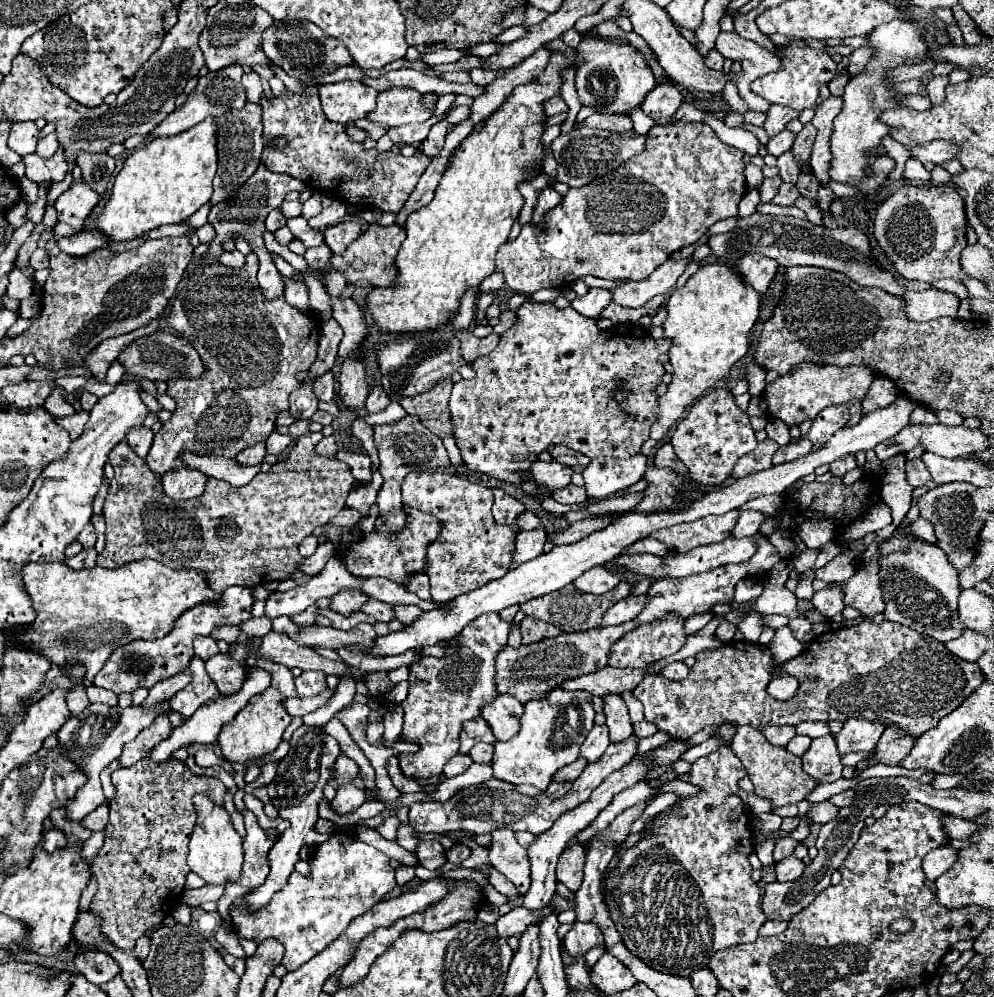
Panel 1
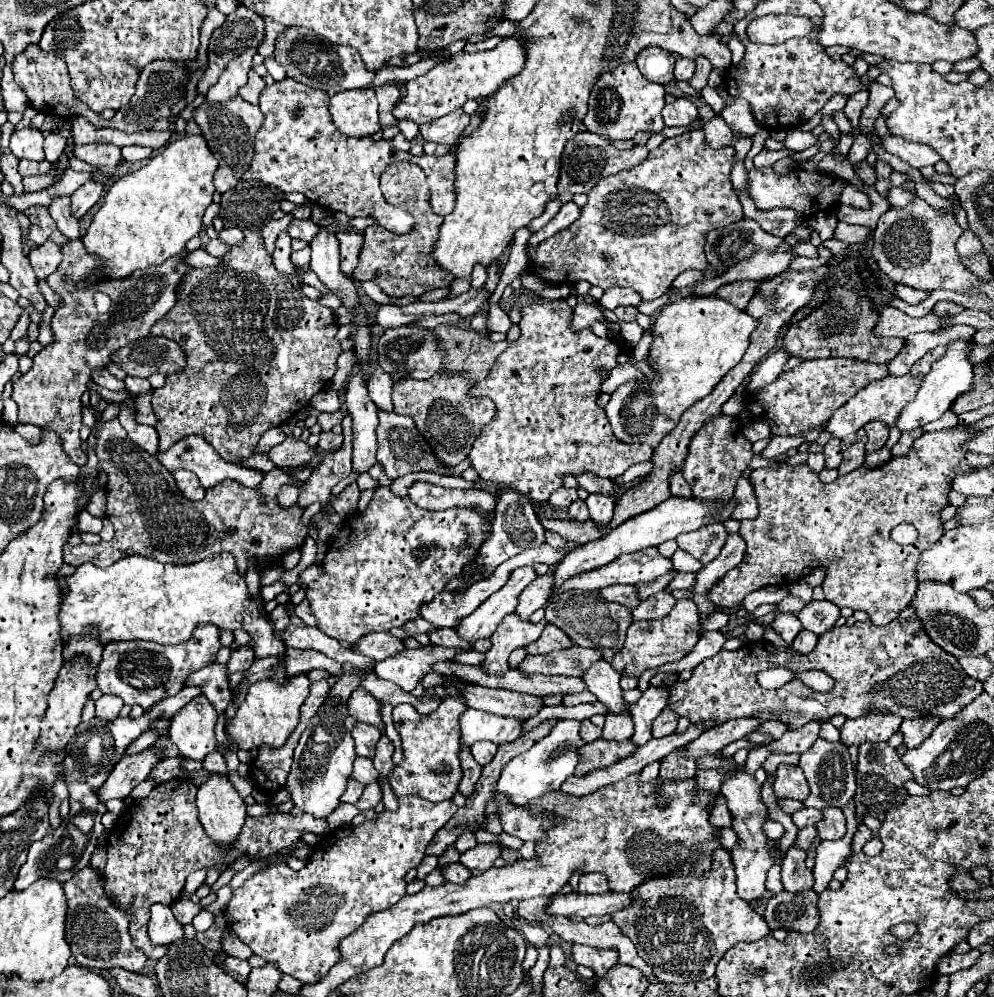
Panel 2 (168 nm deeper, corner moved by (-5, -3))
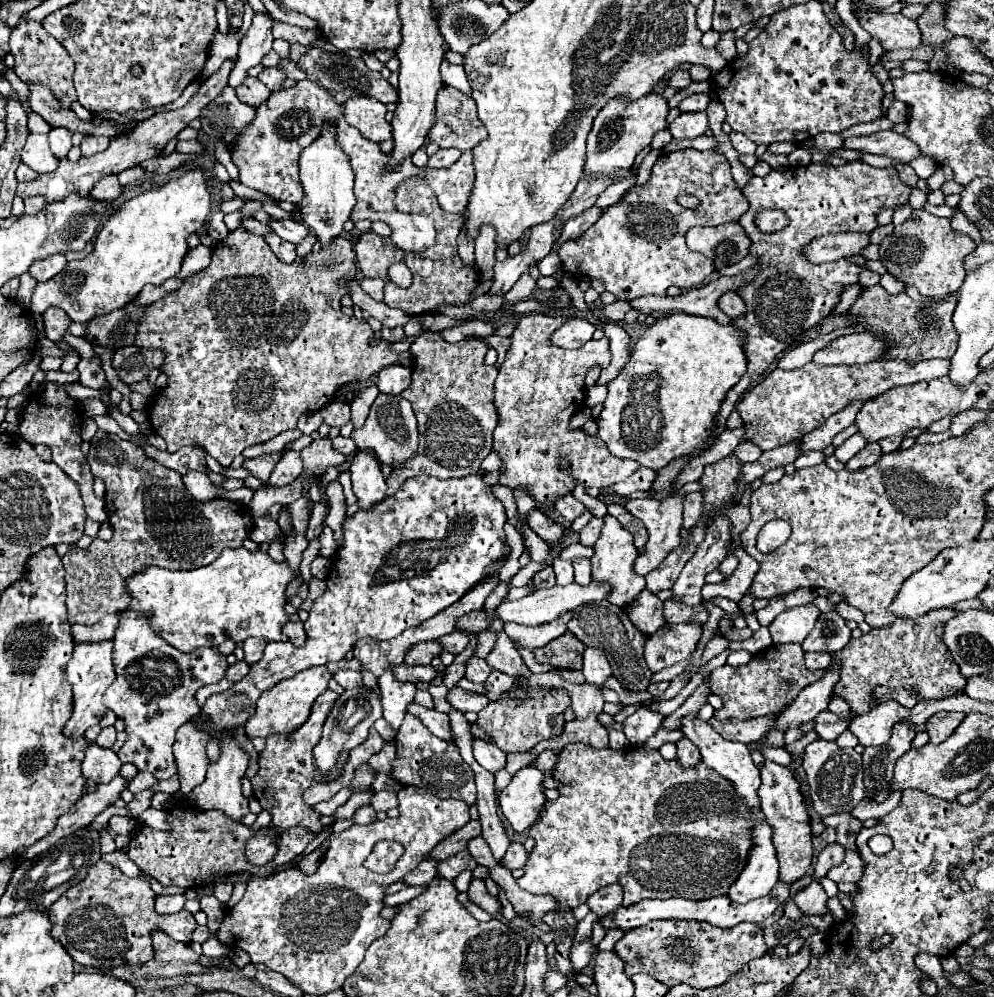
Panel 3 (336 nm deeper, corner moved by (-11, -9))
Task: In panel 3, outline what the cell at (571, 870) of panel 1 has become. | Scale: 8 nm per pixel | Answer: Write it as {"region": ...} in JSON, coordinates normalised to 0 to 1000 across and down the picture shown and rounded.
{"region":[[[622,888],[606,890],[606,892],[600,894],[598,898],[594,898],[590,906],[594,908],[594,912],[596,912],[602,920],[614,918],[614,916],[618,916],[618,914],[626,908],[626,890],[622,890]]]}

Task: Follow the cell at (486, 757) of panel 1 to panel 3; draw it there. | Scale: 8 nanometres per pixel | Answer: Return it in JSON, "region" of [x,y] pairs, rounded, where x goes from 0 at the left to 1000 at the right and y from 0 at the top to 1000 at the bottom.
{"region":[[[477,741],[475,743],[475,753],[477,753],[477,761],[493,775],[497,775],[497,773],[501,773],[509,767],[507,753],[503,753],[499,747],[495,747],[487,741]]]}

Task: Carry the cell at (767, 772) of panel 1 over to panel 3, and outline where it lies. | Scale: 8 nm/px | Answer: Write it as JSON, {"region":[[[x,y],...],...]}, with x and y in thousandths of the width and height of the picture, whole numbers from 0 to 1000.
{"region":[[[771,749],[767,753],[767,757],[775,763],[779,763],[779,765],[785,765],[785,767],[791,767],[791,769],[795,769],[795,765],[797,765],[797,759],[789,749]]]}

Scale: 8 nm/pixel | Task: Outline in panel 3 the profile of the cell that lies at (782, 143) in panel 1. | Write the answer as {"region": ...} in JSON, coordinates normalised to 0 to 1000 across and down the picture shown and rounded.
{"region":[[[885,131],[885,133],[869,135],[869,137],[855,137],[849,141],[849,145],[853,149],[905,159],[909,163],[913,163],[926,155],[926,149],[920,141],[915,141],[913,137],[903,135],[899,131]]]}

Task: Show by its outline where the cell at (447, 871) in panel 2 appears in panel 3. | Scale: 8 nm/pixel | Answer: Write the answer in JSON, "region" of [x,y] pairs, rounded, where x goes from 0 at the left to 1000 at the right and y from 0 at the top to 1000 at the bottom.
{"region":[[[477,882],[473,892],[471,892],[471,902],[475,906],[479,906],[481,910],[485,910],[487,914],[491,914],[493,918],[499,918],[503,914],[503,902],[501,900],[495,900],[491,894],[489,894],[489,888],[483,884],[483,882]]]}

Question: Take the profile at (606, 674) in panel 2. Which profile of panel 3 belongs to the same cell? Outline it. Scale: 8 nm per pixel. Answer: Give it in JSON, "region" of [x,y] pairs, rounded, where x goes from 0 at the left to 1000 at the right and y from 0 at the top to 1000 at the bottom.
{"region":[[[590,649],[586,675],[592,685],[604,685],[604,687],[614,679],[616,669],[610,661],[610,655],[604,649]]]}

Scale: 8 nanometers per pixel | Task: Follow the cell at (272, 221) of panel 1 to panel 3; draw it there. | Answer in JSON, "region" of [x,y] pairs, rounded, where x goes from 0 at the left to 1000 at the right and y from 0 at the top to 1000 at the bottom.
{"region":[[[276,234],[266,236],[266,242],[276,252],[276,256],[280,260],[284,260],[286,264],[292,264],[292,262],[298,260],[298,246],[296,244],[288,244],[286,240],[280,240],[280,236],[276,236]]]}

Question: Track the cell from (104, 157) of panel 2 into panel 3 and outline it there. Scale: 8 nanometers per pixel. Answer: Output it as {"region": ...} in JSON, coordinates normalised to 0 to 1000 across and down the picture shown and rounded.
{"region":[[[85,137],[80,143],[82,155],[95,155],[99,151],[105,151],[107,147],[109,147],[109,139],[103,139],[103,137]]]}

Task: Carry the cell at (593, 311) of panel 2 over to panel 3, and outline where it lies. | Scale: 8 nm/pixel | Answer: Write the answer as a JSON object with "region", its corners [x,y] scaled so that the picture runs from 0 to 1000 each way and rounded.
{"region":[[[573,320],[569,322],[563,330],[559,330],[553,338],[553,342],[559,348],[567,348],[567,350],[581,350],[586,348],[590,342],[596,340],[596,334],[600,332],[600,328],[588,320]]]}

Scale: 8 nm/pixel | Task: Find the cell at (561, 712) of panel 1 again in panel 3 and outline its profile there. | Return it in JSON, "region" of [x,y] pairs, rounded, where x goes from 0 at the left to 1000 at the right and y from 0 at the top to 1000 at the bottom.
{"region":[[[527,769],[515,779],[513,787],[503,795],[501,805],[505,817],[519,836],[527,836],[541,823],[543,813],[549,805],[545,783],[547,777],[539,769]]]}

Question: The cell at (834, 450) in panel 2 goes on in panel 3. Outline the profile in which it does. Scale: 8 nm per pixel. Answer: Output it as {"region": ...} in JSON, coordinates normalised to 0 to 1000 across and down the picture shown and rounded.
{"region":[[[857,436],[853,442],[849,442],[845,448],[841,448],[841,458],[847,462],[847,464],[851,464],[853,460],[857,460],[865,450],[869,450],[869,446],[871,446],[871,440],[867,438],[867,436]]]}

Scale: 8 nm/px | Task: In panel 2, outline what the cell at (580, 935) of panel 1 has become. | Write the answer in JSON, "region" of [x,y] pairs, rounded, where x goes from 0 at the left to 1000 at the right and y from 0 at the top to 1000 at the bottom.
{"region":[[[575,948],[575,960],[581,968],[598,972],[602,980],[606,980],[616,968],[622,966],[618,952],[602,952],[592,948]]]}

